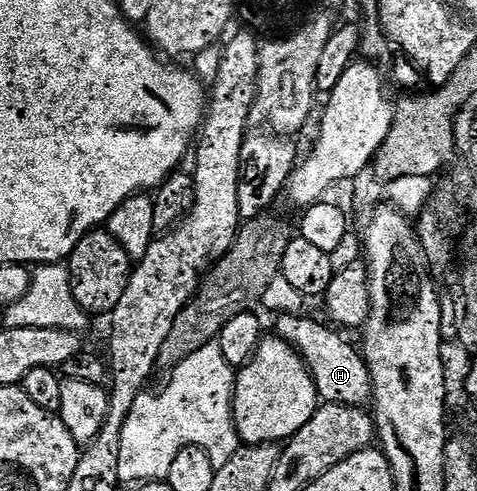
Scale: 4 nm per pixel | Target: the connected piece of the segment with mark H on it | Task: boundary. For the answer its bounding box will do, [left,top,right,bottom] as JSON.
[274,314,373,408]

